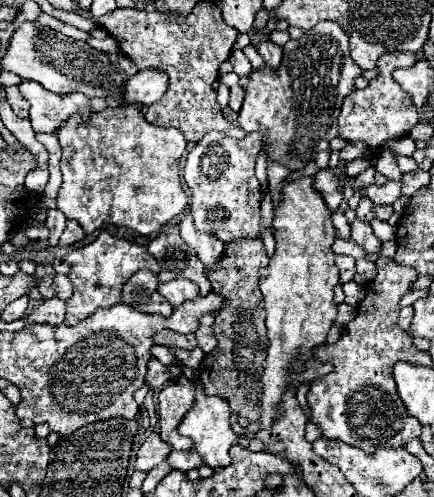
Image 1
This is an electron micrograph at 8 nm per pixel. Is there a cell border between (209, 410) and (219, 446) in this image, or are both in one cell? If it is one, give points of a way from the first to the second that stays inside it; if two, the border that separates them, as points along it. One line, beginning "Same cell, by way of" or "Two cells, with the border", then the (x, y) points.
Same cell, by way of (213, 428)

